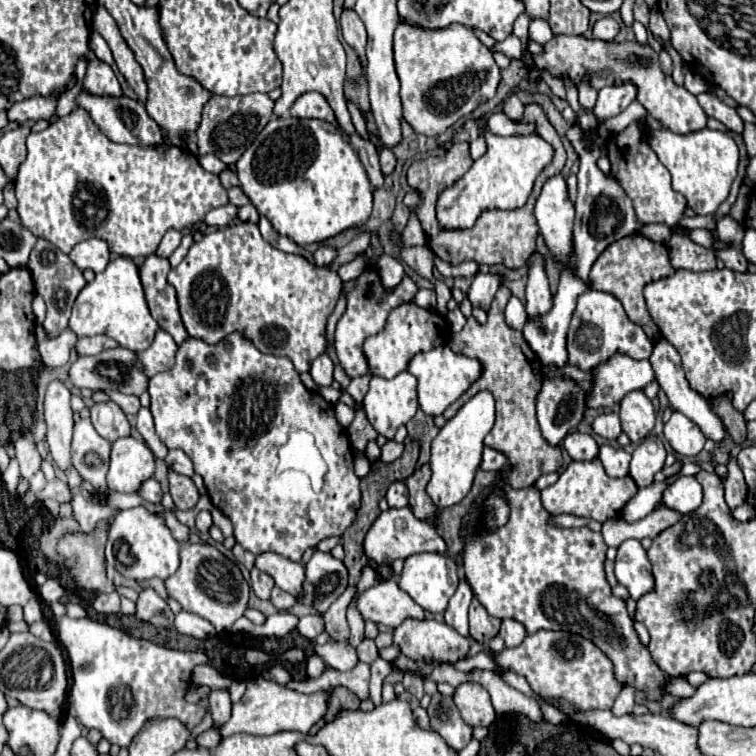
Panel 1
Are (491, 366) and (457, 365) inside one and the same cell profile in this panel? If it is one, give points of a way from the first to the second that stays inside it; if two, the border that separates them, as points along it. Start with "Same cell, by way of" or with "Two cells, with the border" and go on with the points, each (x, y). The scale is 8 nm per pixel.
Two cells, with the border (443, 415), (444, 410), (458, 400), (481, 376), (481, 364), (478, 360), (456, 354), (447, 344)

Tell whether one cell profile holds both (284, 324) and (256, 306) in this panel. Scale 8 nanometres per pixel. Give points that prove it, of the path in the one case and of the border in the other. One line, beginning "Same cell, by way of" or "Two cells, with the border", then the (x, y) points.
Same cell, by way of (271, 316)

